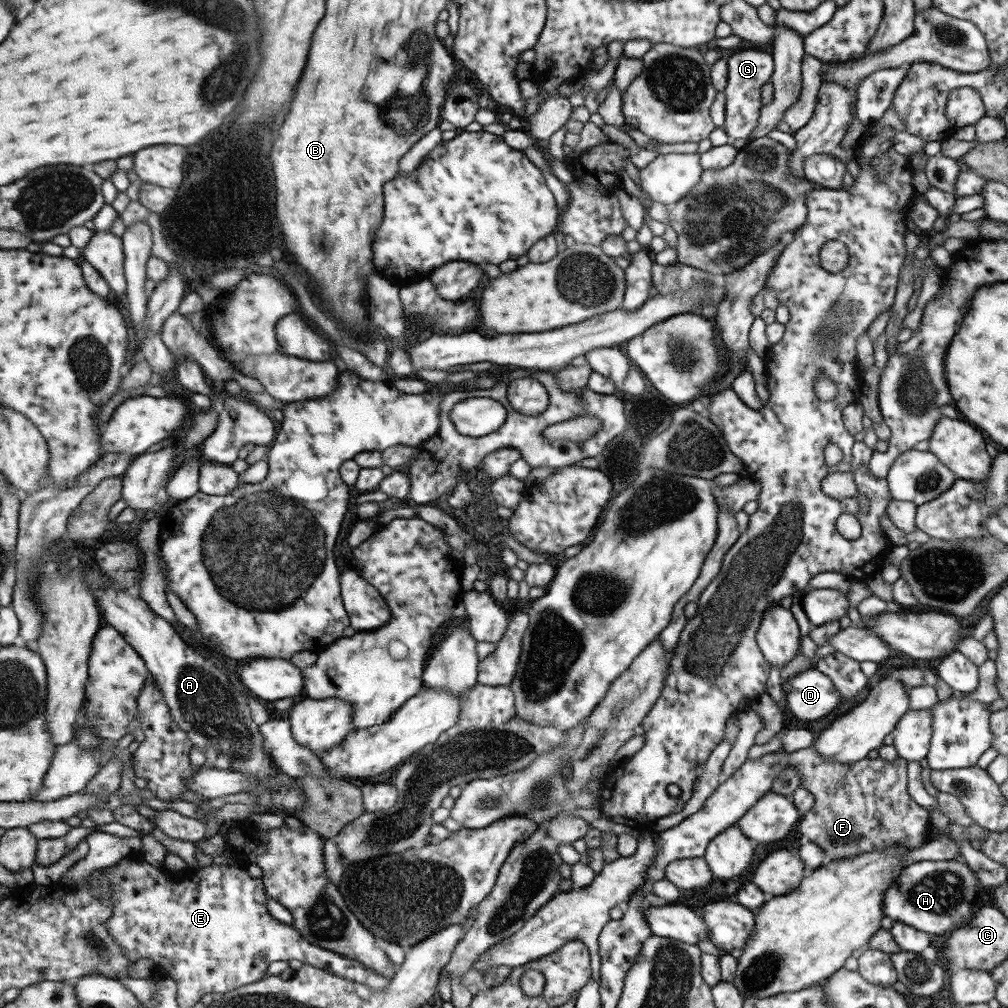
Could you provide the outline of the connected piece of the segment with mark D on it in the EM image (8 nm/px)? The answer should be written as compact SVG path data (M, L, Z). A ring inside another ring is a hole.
M815 668L796 672L782 682L781 688L789 712L808 724L829 714L841 701L833 683Z

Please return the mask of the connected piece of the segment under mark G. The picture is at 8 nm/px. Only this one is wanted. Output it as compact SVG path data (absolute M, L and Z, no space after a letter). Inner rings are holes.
M735 49L735 52L727 58L726 86L723 90L725 95L724 122L722 129L729 140L749 141L752 130L756 128L758 114L760 113L760 90L763 84L770 82L773 70L772 55L766 49Z

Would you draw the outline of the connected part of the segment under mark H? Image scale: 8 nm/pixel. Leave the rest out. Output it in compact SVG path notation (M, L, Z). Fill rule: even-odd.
M956 860L913 862L900 870L894 881L889 884L882 894L883 915L894 922L906 924L925 932L925 934L945 935L946 932L951 932L955 927L967 922L973 916L973 908L971 907L975 907L973 904L975 896L982 887L977 883L977 879L975 879L975 875L969 867L962 862Z

